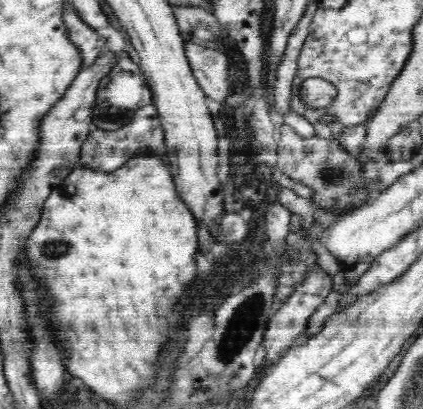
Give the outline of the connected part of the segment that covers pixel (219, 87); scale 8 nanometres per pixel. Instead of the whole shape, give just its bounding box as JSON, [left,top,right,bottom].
[185,42,231,103]

